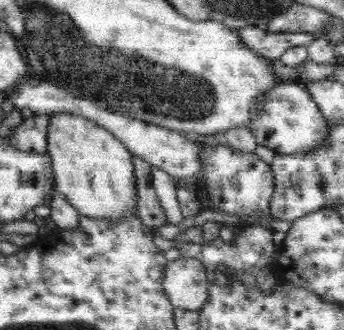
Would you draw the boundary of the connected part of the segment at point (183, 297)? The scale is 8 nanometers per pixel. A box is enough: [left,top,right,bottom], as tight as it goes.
[163,257,210,309]

